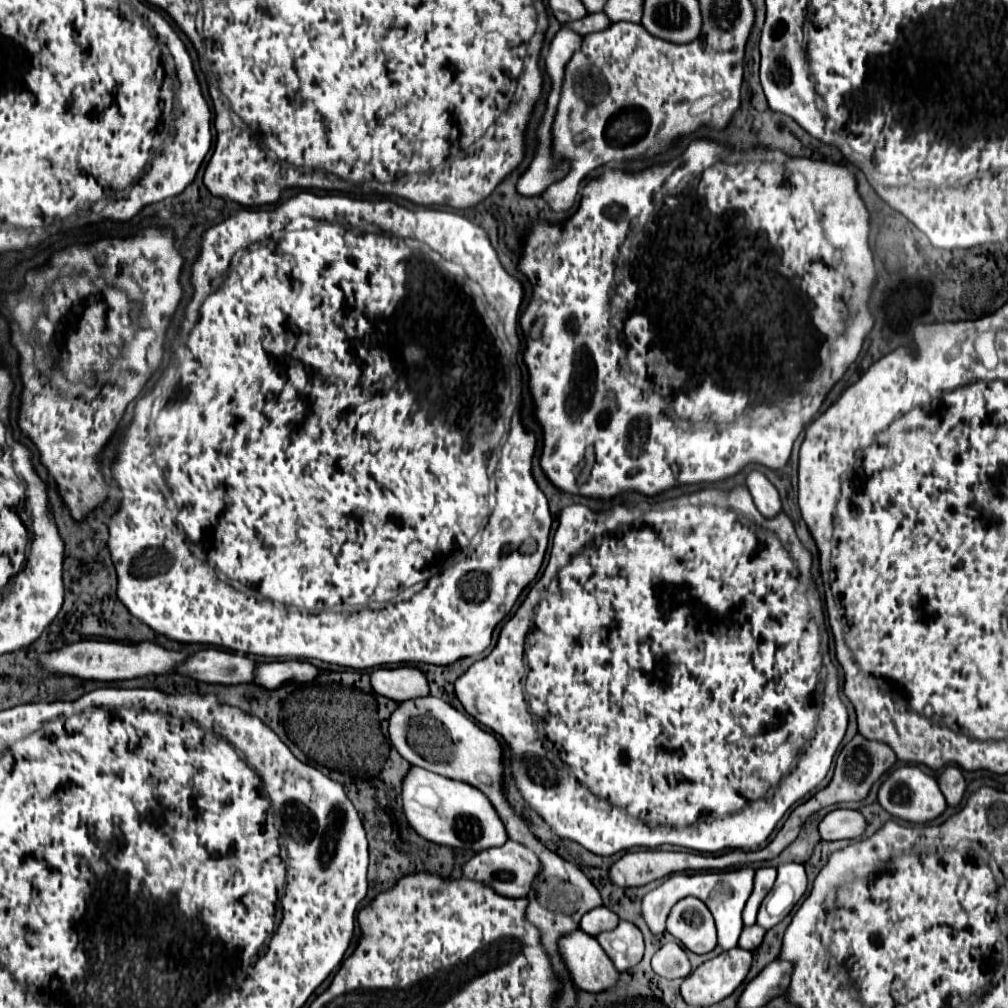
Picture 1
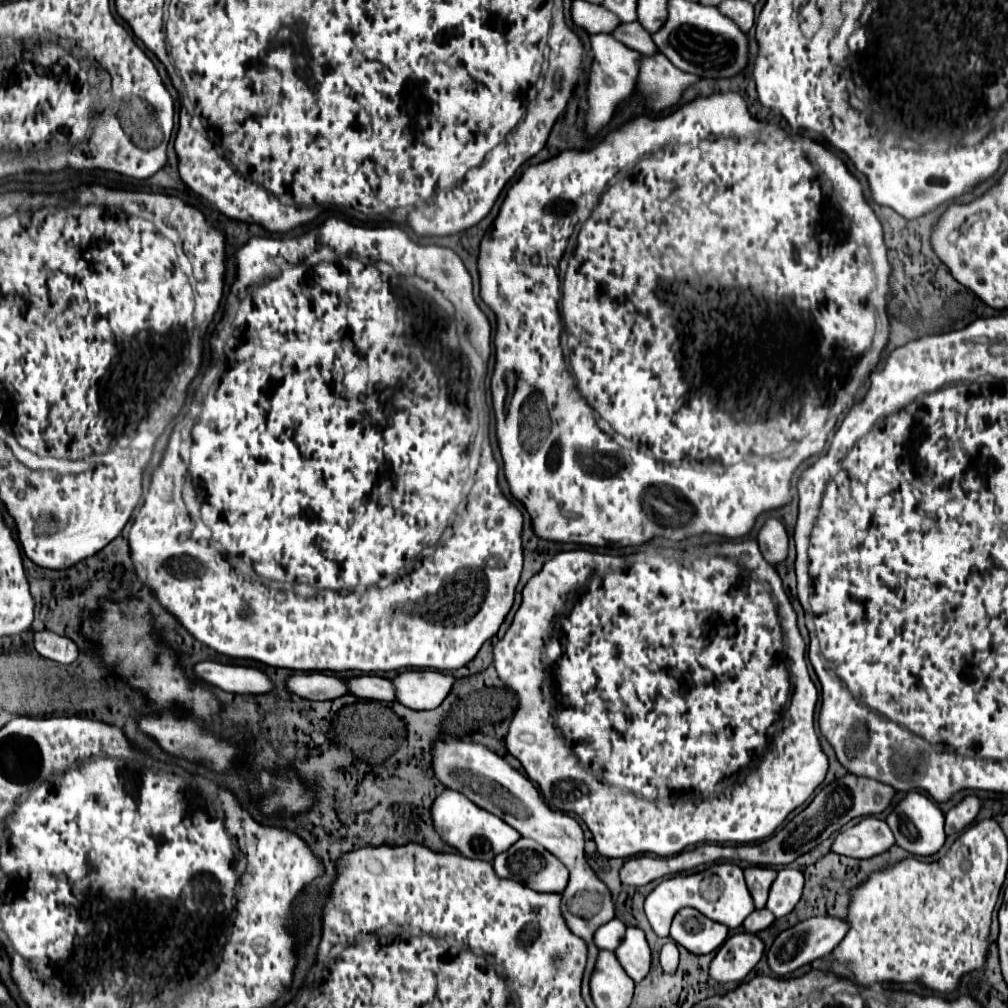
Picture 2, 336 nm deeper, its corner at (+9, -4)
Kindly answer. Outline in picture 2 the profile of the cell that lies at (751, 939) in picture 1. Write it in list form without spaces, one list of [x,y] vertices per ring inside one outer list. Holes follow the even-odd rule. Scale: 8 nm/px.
[[[762,908],[762,910],[754,910],[746,920],[744,920],[744,930],[746,932],[750,932],[750,934],[756,934],[756,932],[760,932],[760,930],[764,930],[764,928],[768,928],[770,924],[774,922],[774,914],[772,912],[768,912],[766,908]]]

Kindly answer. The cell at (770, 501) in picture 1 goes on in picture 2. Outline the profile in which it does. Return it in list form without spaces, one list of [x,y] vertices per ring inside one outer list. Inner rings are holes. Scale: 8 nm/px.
[[[766,518],[758,532],[758,544],[760,544],[762,556],[770,564],[782,562],[788,554],[788,534],[784,524],[776,518]]]

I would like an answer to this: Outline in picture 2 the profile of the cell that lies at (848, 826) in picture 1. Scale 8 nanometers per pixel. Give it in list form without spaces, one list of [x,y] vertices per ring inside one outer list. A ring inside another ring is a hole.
[[[868,816],[856,826],[836,834],[832,852],[852,858],[872,858],[886,852],[894,844],[894,834],[884,820]]]

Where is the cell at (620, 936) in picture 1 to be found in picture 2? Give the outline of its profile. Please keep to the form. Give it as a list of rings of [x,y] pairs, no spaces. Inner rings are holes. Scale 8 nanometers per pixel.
[[[628,928],[624,940],[620,946],[614,950],[618,962],[626,970],[626,974],[634,980],[640,982],[648,970],[650,970],[650,948],[644,938],[644,932],[640,928]]]

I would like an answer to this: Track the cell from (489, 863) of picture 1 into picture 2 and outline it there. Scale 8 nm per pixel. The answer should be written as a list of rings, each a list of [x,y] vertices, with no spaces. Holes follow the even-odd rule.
[[[520,838],[506,852],[498,854],[492,860],[492,866],[494,866],[496,876],[522,882],[524,886],[528,886],[528,888],[532,888],[536,892],[562,892],[564,886],[568,884],[568,870],[566,870],[566,866],[556,856],[552,856],[548,850],[544,850],[538,842],[528,840],[528,838]]]

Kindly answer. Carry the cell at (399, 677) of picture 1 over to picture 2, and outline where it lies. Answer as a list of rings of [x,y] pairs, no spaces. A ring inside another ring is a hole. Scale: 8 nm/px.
[[[408,670],[392,680],[396,700],[412,710],[432,710],[440,706],[452,682],[452,676],[436,670]]]

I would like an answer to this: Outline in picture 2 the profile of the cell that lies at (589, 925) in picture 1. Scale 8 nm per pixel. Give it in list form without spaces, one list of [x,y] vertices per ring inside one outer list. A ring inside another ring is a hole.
[[[614,918],[594,932],[594,944],[604,950],[614,950],[620,944],[620,938],[624,938],[624,930],[626,926],[618,918]]]

